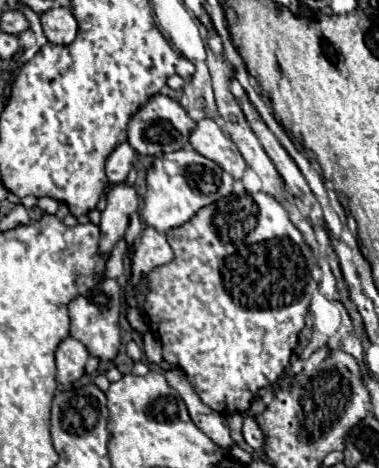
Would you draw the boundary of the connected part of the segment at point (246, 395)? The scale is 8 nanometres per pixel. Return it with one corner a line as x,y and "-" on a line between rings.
235,190
233,194
225,196
223,200
217,200
215,204
201,208
193,216
193,220
189,220
187,224
169,230
167,232
167,242
171,244
171,248
175,252
175,258
169,264
159,266
159,268
155,268
155,270
151,270
147,274
149,294
145,298
143,312
149,318
151,332
161,340
163,360
169,362
171,366
175,362
185,372
189,384
195,388
195,392
203,400
203,404
207,404
209,408
213,408
213,410
217,410
221,414
235,414
235,412
243,414
243,412
247,412
249,406
251,406
251,400
257,396
259,388
273,384
281,376
281,372
289,364
293,348
297,346
297,334
305,326
305,316
307,316
307,310
309,310
311,296
317,290
317,284
315,284
315,280
311,278
311,274
307,270
307,262
303,258
301,248
291,240
291,236
295,236
295,234
299,234
299,232
291,224
289,216
287,216
287,210
273,196
269,196
265,192
249,194
245,190

